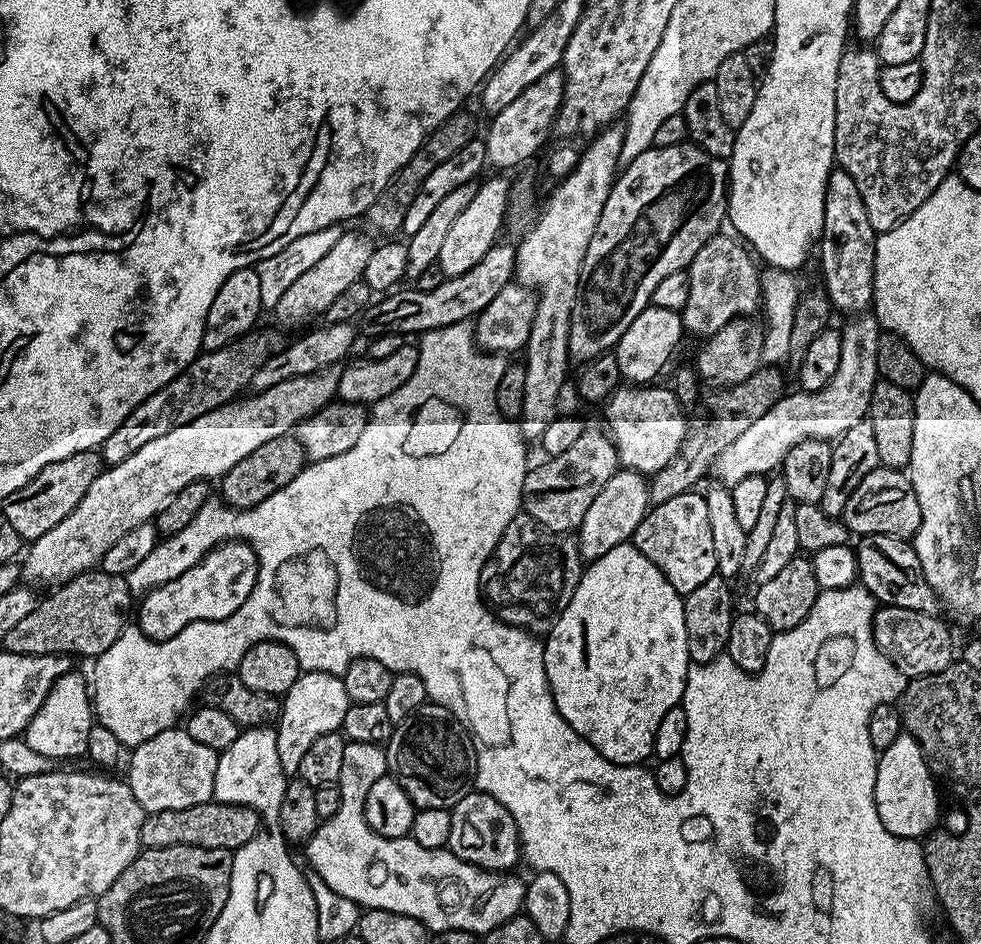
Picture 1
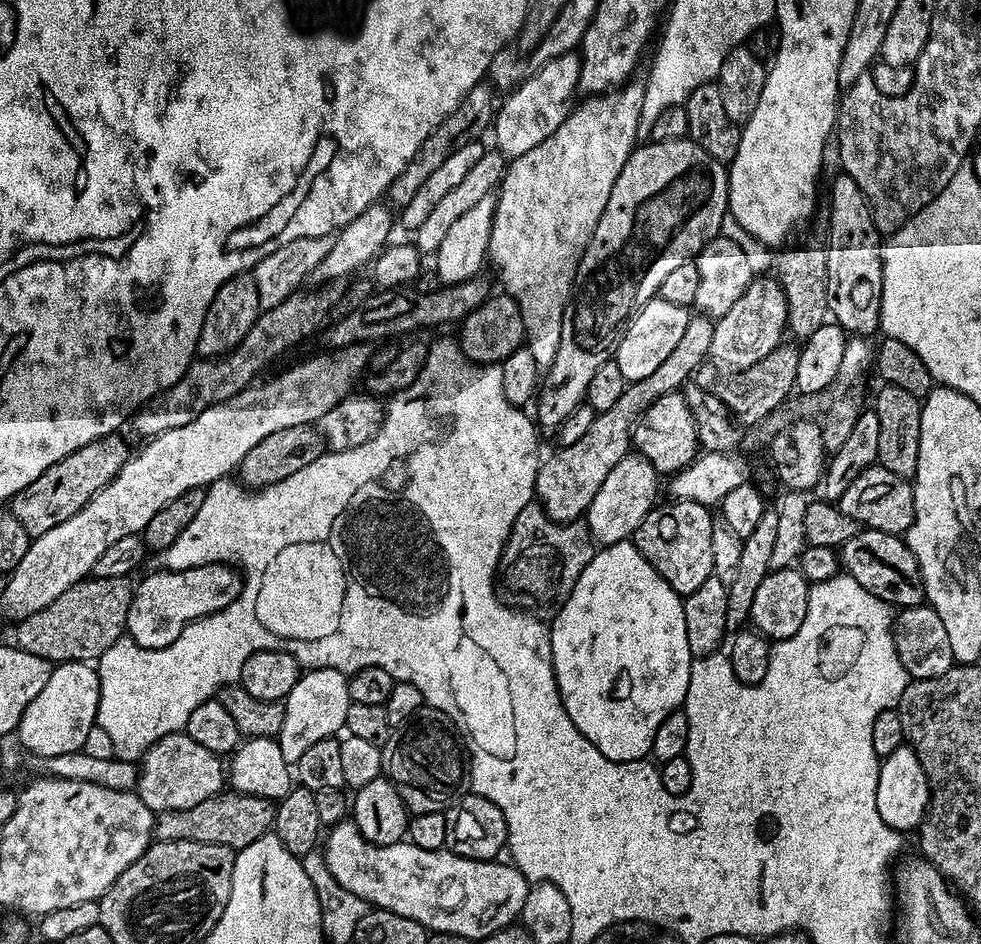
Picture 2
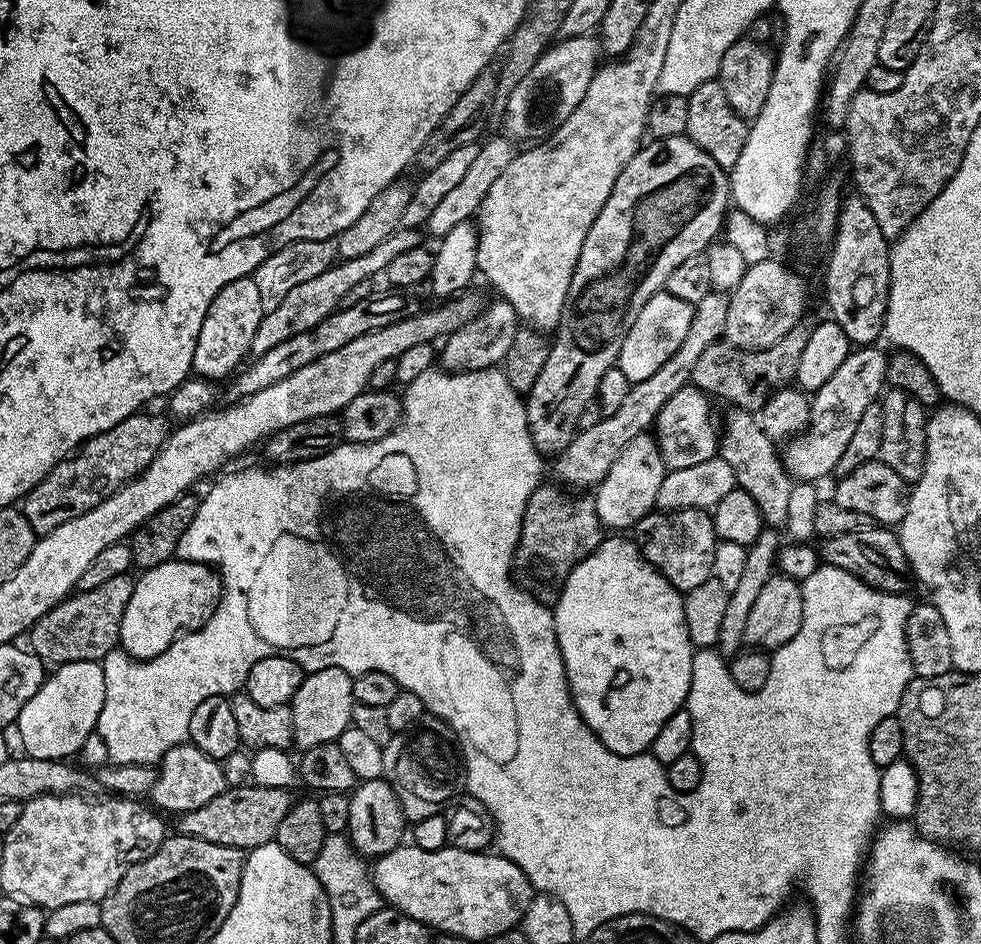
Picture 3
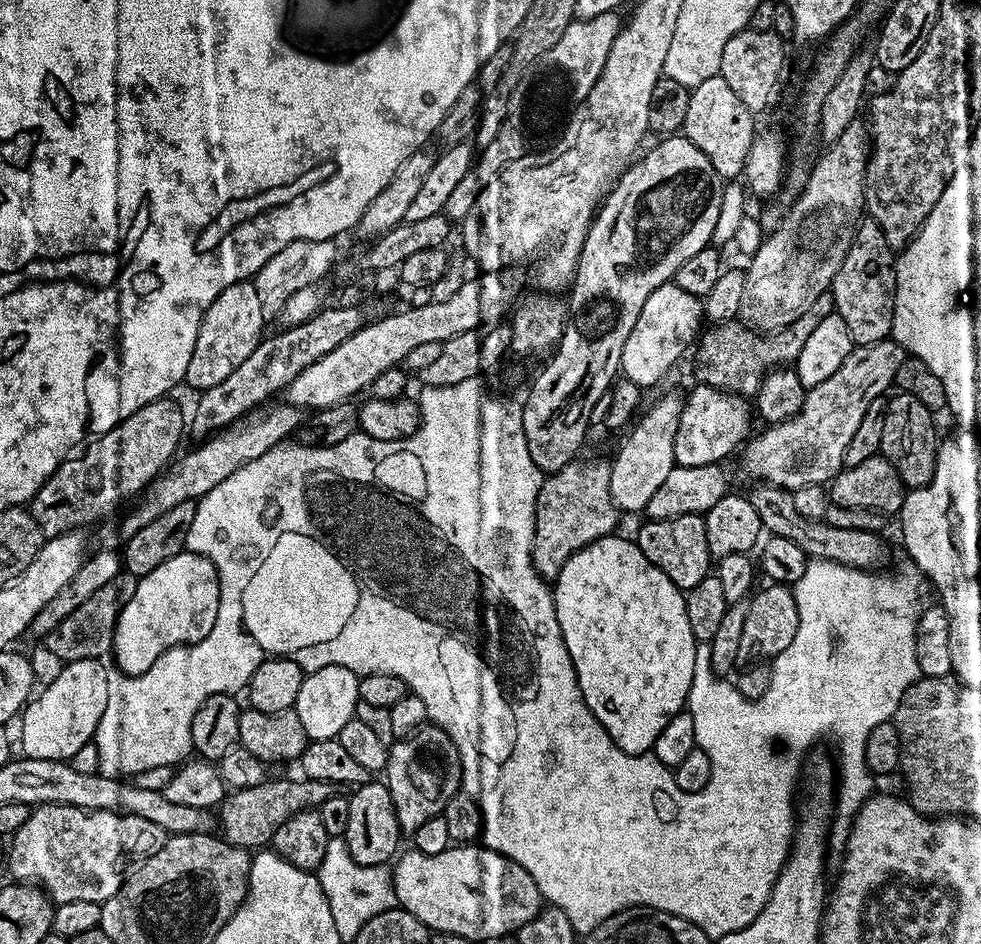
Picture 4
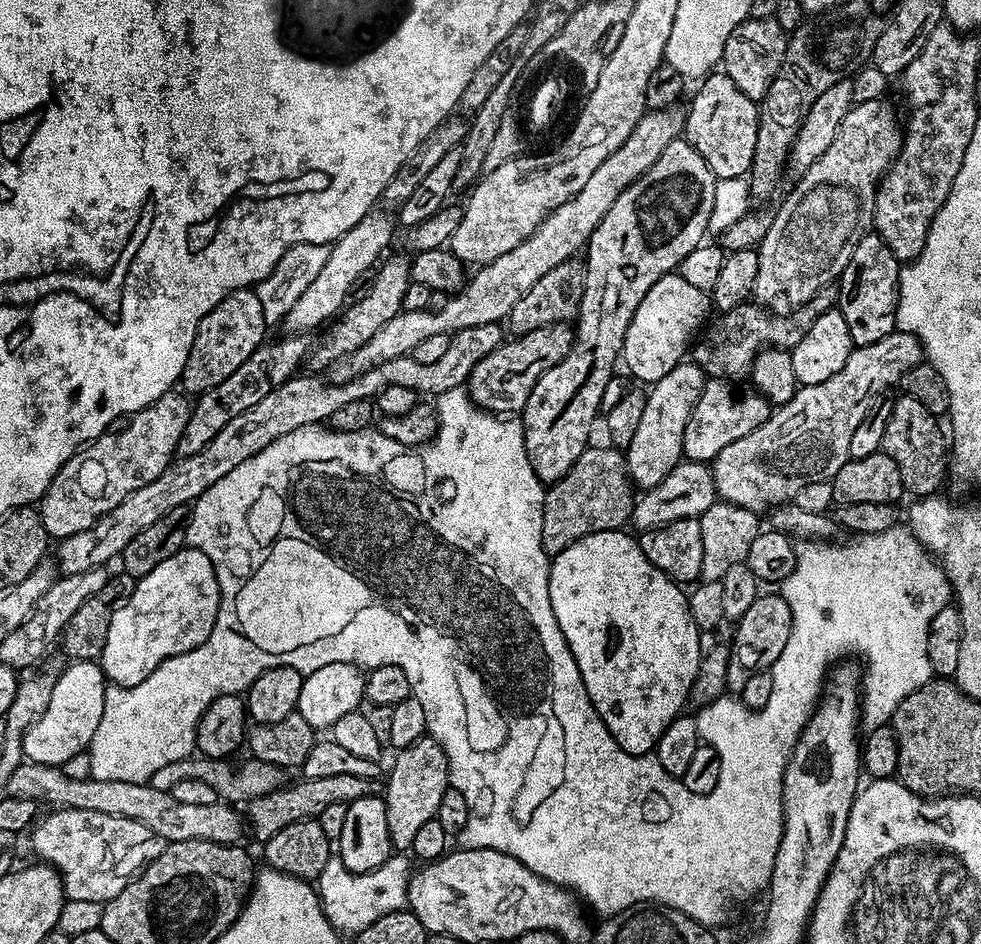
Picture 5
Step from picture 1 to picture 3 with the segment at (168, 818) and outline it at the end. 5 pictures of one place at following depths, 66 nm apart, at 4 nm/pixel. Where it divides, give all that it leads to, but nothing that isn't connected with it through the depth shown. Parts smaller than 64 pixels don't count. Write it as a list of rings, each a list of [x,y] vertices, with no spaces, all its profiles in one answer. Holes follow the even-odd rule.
[[[249,783],[249,788],[225,788],[218,798],[198,806],[198,810],[179,813],[175,831],[181,836],[202,838],[218,846],[230,846],[241,850],[251,850],[263,844],[273,843],[278,822],[286,816],[294,803],[294,796],[287,788],[267,788],[256,783]]]

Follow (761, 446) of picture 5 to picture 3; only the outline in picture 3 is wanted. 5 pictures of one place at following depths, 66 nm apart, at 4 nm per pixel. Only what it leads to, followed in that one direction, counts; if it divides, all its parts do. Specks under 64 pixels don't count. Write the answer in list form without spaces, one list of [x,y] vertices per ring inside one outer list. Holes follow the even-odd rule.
[[[860,346],[849,351],[846,362],[842,362],[842,366],[838,366],[838,370],[834,370],[831,378],[811,397],[807,428],[799,435],[793,435],[787,441],[788,449],[785,452],[783,449],[782,452],[784,468],[789,476],[800,482],[820,482],[823,476],[833,475],[836,472],[838,458],[842,458],[842,454],[846,451],[850,437],[853,436],[866,406],[877,403],[878,397],[885,391],[888,356],[880,353],[878,349],[879,347],[876,346]]]

